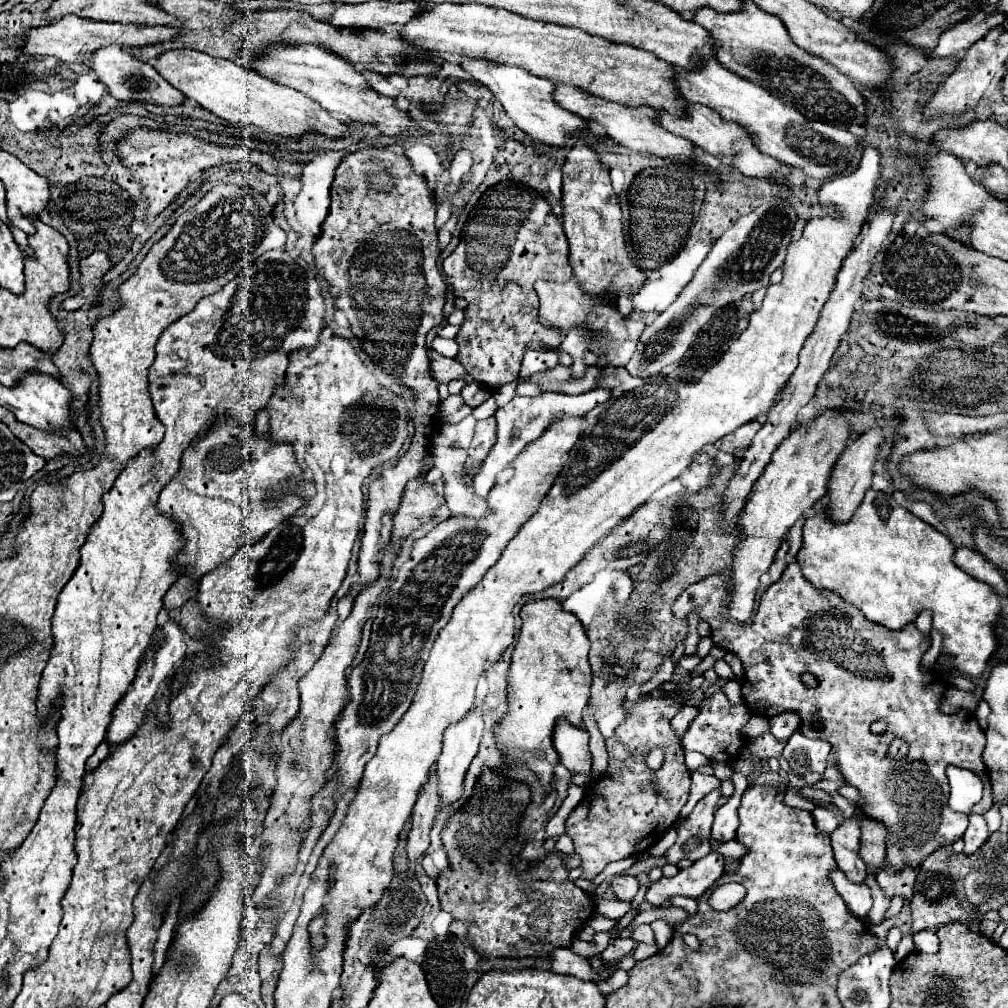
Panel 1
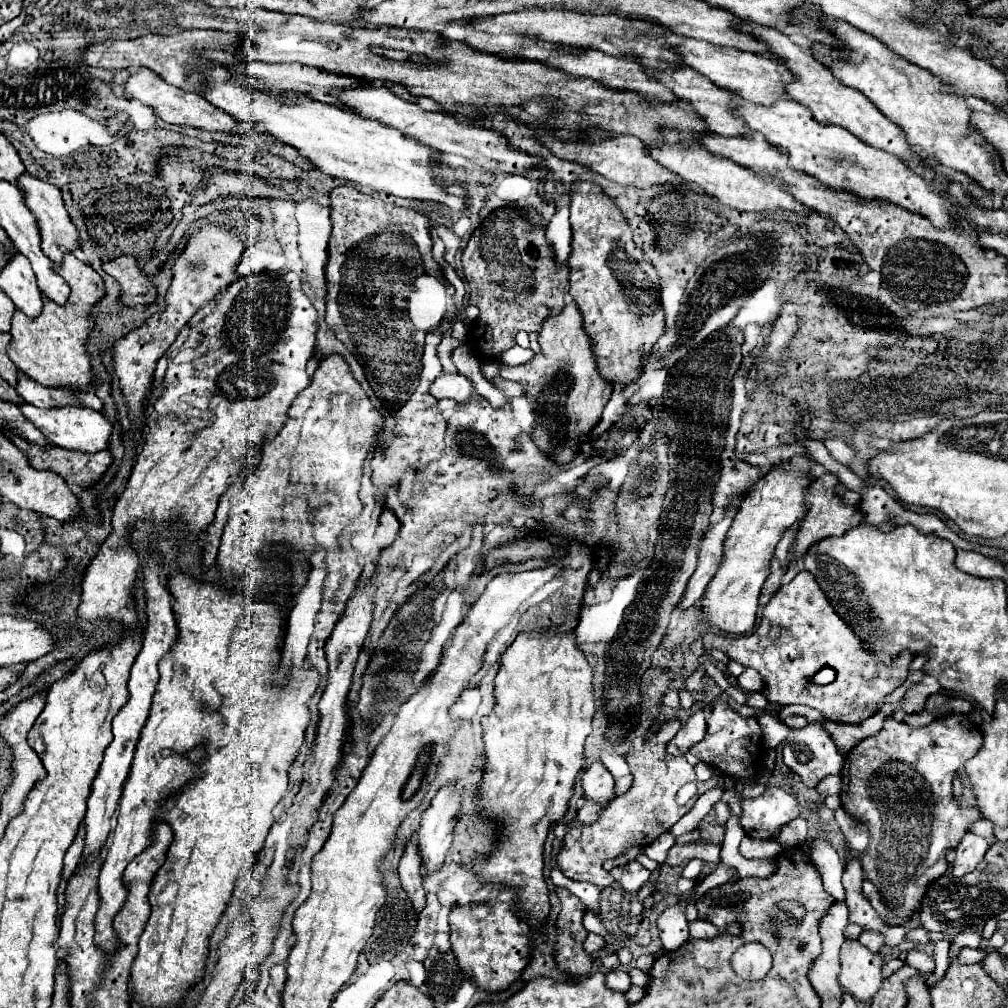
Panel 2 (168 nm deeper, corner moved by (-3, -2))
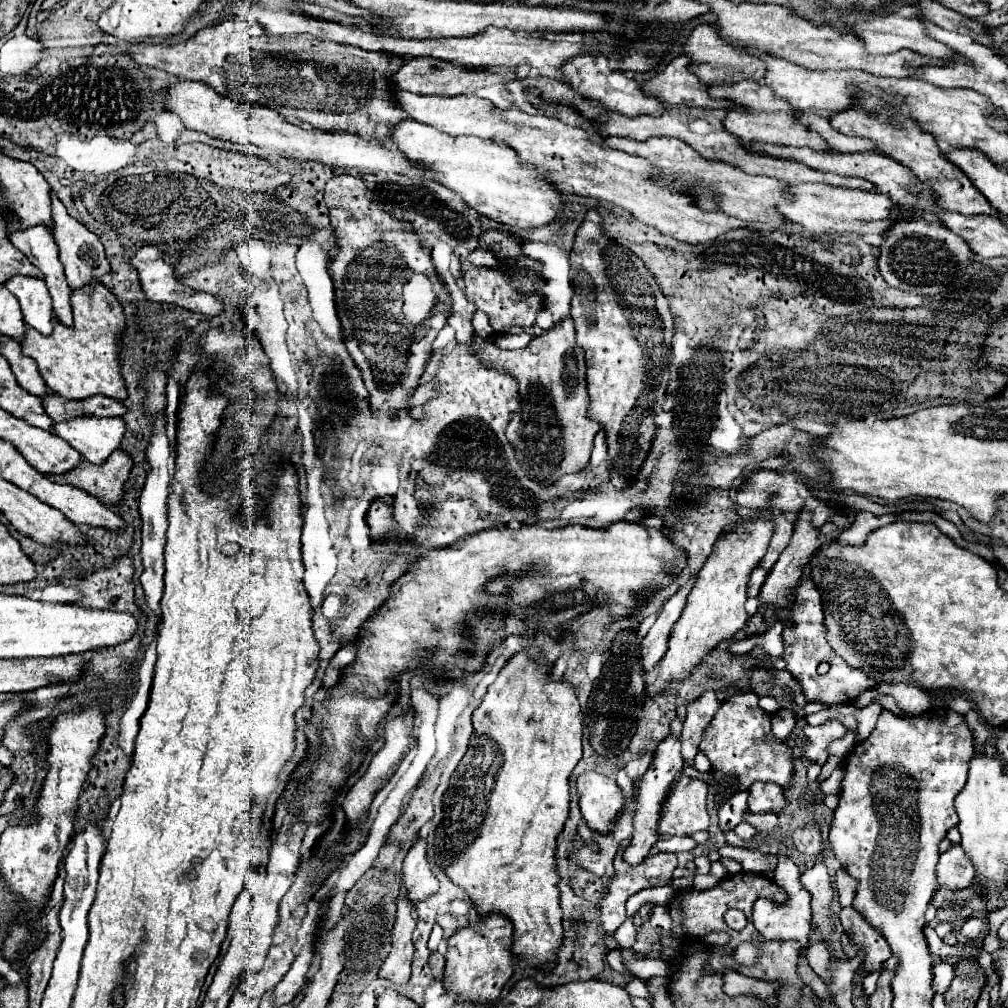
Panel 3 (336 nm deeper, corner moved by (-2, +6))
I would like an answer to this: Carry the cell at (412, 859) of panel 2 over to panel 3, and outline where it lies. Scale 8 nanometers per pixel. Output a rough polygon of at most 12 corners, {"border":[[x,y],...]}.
{"border":[[404,892],[396,904],[392,950],[378,976],[406,984],[414,954],[414,906]]}

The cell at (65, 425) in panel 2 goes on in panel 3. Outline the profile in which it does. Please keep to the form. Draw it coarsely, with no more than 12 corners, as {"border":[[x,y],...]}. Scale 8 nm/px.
{"border":[[80,416],[54,430],[104,464],[126,434],[122,418]]}

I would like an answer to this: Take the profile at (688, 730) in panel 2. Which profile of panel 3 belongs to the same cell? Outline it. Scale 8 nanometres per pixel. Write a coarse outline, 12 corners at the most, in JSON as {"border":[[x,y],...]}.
{"border":[[680,738],[658,744],[638,786],[634,836],[622,852],[642,862],[658,842],[666,792],[682,770]]}

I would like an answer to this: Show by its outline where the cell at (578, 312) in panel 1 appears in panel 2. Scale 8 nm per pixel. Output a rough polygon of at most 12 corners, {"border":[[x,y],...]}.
{"border":[[573,300],[547,316],[541,354],[501,376],[527,386],[535,444],[557,464],[601,420],[601,378]]}

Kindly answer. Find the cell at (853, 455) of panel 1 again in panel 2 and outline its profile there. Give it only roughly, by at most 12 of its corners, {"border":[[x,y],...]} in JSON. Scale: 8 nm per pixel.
{"border":[[825,472],[807,492],[791,560],[865,520]]}

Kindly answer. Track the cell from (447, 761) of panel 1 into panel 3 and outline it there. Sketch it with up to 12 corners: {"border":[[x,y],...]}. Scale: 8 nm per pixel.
{"border":[[418,838],[402,864],[406,898],[418,904],[438,892]]}

